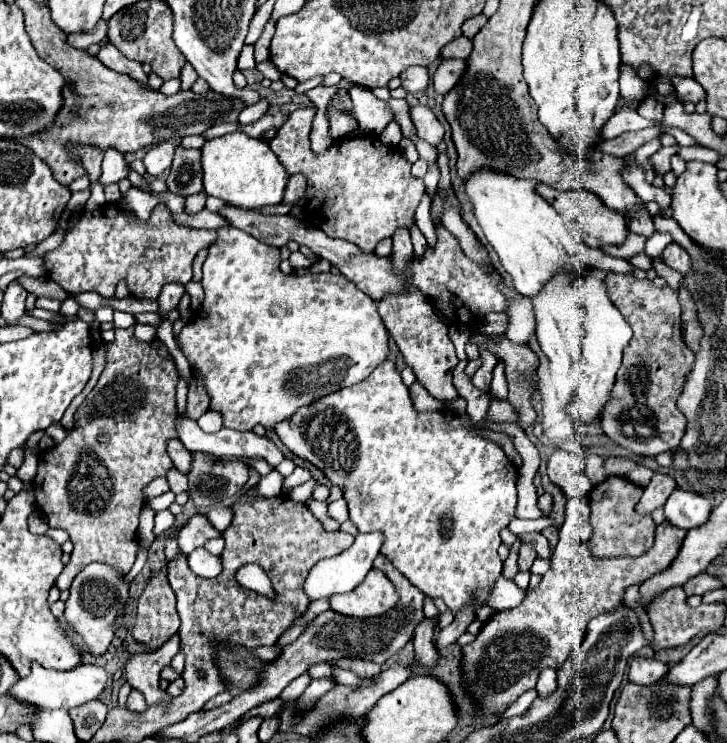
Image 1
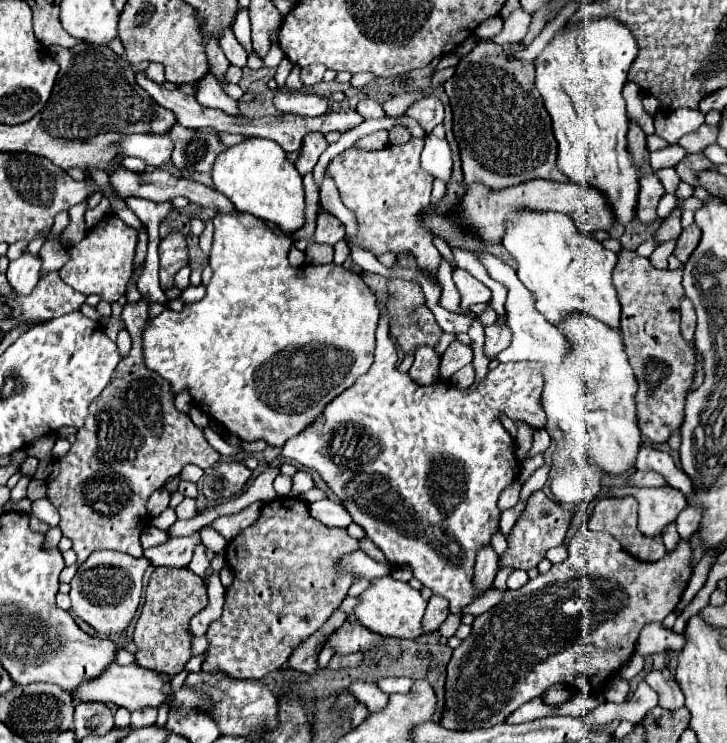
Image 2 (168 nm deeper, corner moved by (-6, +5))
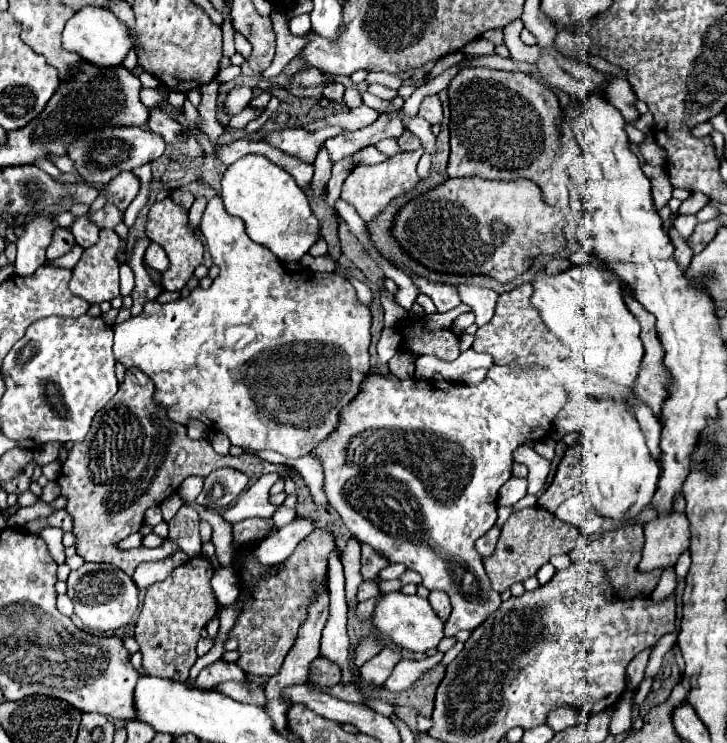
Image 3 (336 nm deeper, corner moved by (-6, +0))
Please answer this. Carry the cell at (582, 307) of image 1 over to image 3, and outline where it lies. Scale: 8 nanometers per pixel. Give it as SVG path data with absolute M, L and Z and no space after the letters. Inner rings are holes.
M620 400L590 402L586 418L580 426L582 450L582 484L590 492L594 510L602 518L618 522L638 522L640 512L650 504L660 476L658 462L650 456L646 438L636 418L620 404Z

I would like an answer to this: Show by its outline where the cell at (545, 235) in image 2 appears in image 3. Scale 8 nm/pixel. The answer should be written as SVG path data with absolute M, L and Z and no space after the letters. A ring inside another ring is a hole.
M570 266L566 272L558 276L548 276L546 272L536 272L534 276L534 294L532 304L540 310L540 316L548 330L558 336L574 356L584 356L584 360L604 378L632 388L640 370L640 362L644 358L644 348L640 340L640 324L626 308L622 300L622 288L618 282L608 276L600 266Z

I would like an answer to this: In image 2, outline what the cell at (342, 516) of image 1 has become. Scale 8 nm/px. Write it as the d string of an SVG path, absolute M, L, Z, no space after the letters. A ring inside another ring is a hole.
M316 501L308 505L312 511L312 517L316 517L320 523L328 527L348 527L352 523L348 511L344 511L344 505L340 501Z

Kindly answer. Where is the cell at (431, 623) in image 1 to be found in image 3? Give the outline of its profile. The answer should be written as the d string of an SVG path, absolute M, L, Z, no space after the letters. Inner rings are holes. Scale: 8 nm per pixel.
M432 590L430 596L428 596L428 602L430 602L430 606L434 608L434 612L436 612L442 620L448 620L448 616L450 616L450 598L448 598L446 592L442 592L442 590Z

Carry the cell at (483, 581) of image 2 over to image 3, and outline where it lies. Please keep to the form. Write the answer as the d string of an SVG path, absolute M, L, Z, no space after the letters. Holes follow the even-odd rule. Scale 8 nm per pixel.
M492 526L482 538L476 540L476 550L480 552L482 558L488 558L488 556L494 552L498 536L500 536L500 528L498 528L498 526Z

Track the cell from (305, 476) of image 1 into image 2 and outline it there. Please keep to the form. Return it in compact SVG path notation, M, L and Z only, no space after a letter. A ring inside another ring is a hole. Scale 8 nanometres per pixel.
M278 475L278 477L274 479L274 489L276 489L276 493L278 493L280 497L290 495L290 491L292 491L292 477L288 477L288 475Z

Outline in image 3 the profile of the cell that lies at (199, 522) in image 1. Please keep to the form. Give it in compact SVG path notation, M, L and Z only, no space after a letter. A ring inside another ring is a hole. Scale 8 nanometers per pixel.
M176 552L176 556L170 556L168 560L144 562L136 568L136 572L132 574L132 580L138 590L144 590L144 588L152 586L154 582L168 578L168 572L172 572L172 568L178 568L184 560L188 560L188 556L184 552Z

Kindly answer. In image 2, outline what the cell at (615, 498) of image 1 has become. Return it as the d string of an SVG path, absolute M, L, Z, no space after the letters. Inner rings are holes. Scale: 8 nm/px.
M628 495L620 499L604 499L594 507L594 513L588 521L590 529L606 531L618 539L630 555L636 555L644 561L656 561L666 555L666 547L660 535L648 537L636 527L638 501Z

